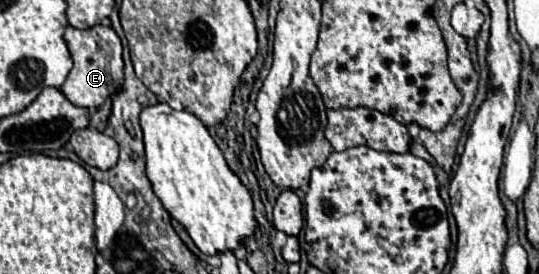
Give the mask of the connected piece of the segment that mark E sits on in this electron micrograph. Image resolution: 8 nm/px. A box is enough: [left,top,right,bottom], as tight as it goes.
[60,24,124,111]

